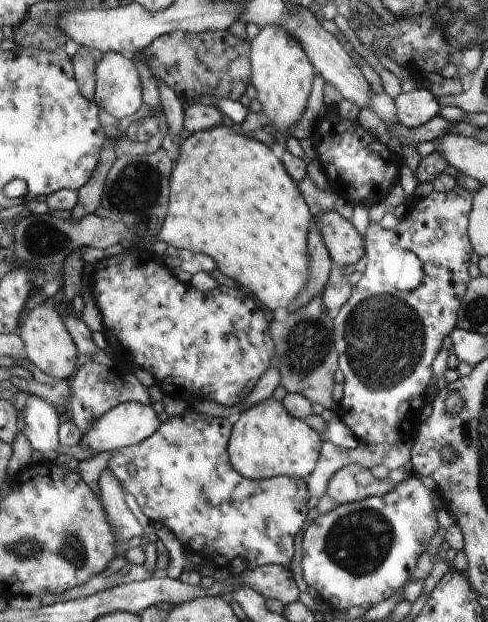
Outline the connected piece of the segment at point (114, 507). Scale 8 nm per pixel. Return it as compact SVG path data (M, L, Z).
M109 469L104 470L99 476L98 484L103 509L106 509L111 525L114 525L115 539L118 541L115 558L123 557L125 559L124 555L128 550L127 542L131 537L142 536L143 529L125 503L123 491Z

